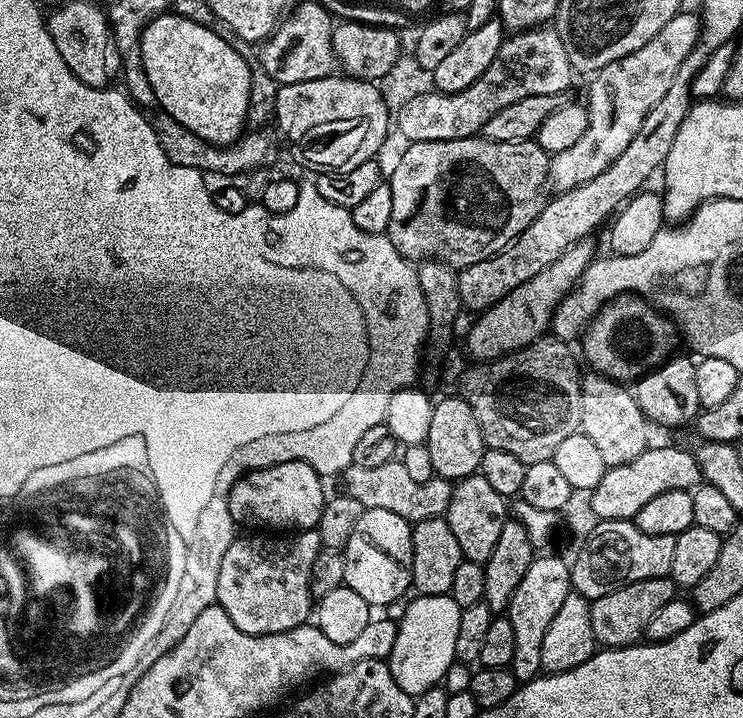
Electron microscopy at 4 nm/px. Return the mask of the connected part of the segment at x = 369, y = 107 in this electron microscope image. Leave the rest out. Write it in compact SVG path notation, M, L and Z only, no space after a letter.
M333 74L326 78L318 78L310 82L294 82L293 84L281 84L276 90L276 115L274 117L274 124L280 127L280 132L293 144L294 147L300 151L300 156L308 164L317 164L317 169L320 170L339 170L341 168L349 167L353 164L361 164L367 160L377 159L380 147L384 144L384 139L388 136L388 128L390 132L390 108L388 112L388 104L384 101L384 96L379 92L375 83L349 78L344 74Z

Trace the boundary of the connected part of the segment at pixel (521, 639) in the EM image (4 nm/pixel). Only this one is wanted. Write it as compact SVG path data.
M537 555L530 562L530 570L522 574L522 582L518 582L518 590L514 590L514 598L510 598L506 609L510 626L514 626L514 658L510 667L517 681L535 680L541 675L542 637L546 635L550 622L557 616L562 602L566 602L572 591L569 561L560 556Z

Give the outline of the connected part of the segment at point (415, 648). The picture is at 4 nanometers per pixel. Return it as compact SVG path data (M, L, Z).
M420 594L415 598L417 600L409 602L404 617L399 617L394 650L390 650L386 661L390 674L394 674L394 682L398 682L398 686L402 686L402 690L414 698L439 685L447 668L456 660L454 647L455 639L458 638L462 610L448 594L443 596Z

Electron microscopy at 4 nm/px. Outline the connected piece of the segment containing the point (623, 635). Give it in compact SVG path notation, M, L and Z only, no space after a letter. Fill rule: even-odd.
M669 575L662 578L646 578L642 582L610 590L610 594L602 594L602 598L591 601L590 610L590 626L594 626L597 645L604 648L628 648L632 644L641 643L658 610L662 610L666 602L677 599L677 596L676 583Z

